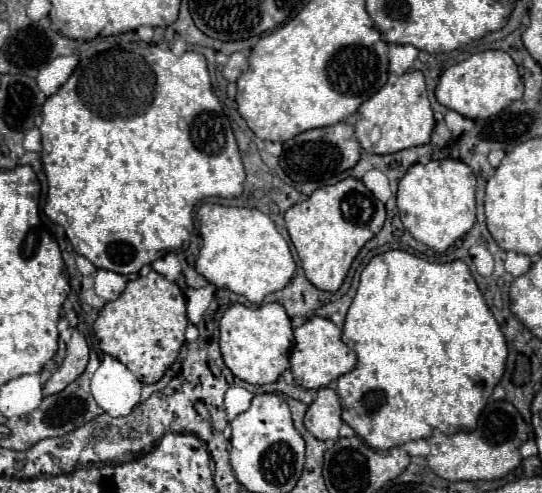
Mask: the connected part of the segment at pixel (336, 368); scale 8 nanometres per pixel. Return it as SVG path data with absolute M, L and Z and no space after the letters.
M313 316L305 320L303 326L293 330L295 334L295 348L289 354L291 360L291 372L299 386L303 388L323 388L331 380L337 380L341 374L347 374L351 368L355 368L357 356L355 352L343 344L341 330L329 320L321 316Z

